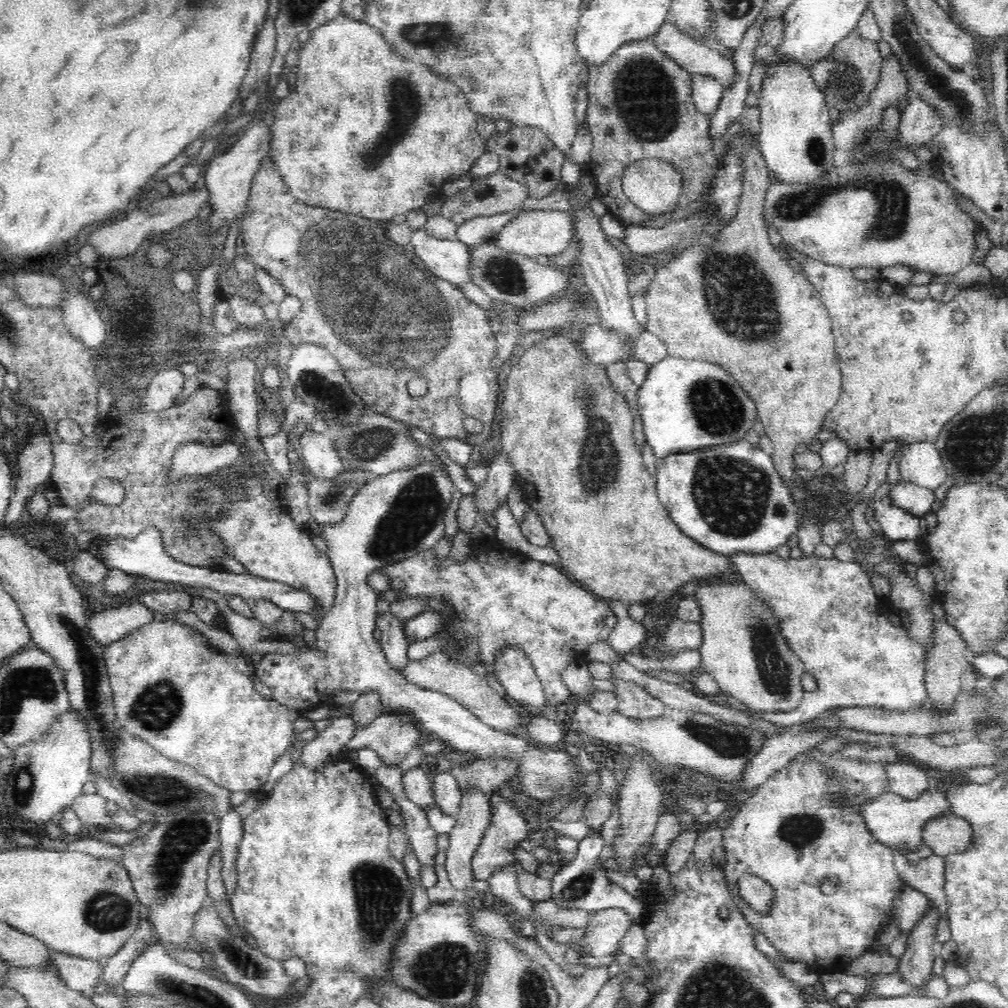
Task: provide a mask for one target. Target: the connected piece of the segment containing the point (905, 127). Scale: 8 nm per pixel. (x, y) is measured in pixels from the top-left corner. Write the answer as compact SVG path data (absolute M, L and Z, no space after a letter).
M918 93L909 95L910 102L901 112L897 144L913 150L920 143L927 143L947 122L946 117Z

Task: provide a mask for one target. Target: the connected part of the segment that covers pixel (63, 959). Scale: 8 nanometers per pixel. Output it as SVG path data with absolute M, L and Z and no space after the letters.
M48 948L49 960L57 973L65 980L68 987L82 991L92 997L96 984L100 984L103 963L96 960L78 958L53 948Z

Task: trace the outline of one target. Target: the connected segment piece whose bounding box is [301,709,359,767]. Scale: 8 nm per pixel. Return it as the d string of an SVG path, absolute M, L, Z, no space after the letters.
M342 709L329 725L301 750L304 765L317 767L326 759L333 758L357 732L358 725L351 709Z

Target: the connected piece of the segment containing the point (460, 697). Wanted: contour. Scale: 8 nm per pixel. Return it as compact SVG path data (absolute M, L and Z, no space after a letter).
M439 648L432 654L420 658L420 660L408 660L400 673L401 678L412 686L419 686L430 692L439 692L455 700L460 706L471 712L482 724L490 728L512 732L512 734L522 728L519 713L506 699L502 698L498 692L488 685L486 677L482 677L478 671L470 669L466 665L466 661L454 659L446 649Z

